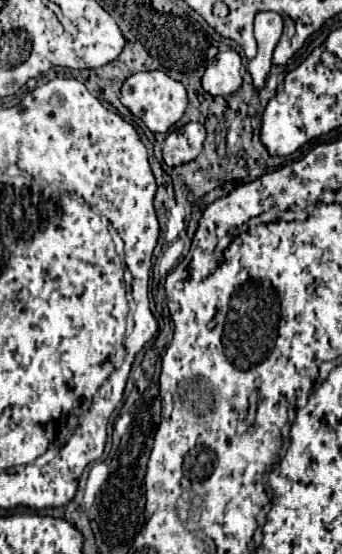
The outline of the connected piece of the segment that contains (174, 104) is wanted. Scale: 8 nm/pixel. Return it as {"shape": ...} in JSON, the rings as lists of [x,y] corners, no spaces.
{"shape":[[[141,71],[141,73],[131,75],[123,83],[119,99],[133,115],[137,115],[155,133],[167,133],[183,117],[183,113],[187,109],[185,87],[163,71]]]}

